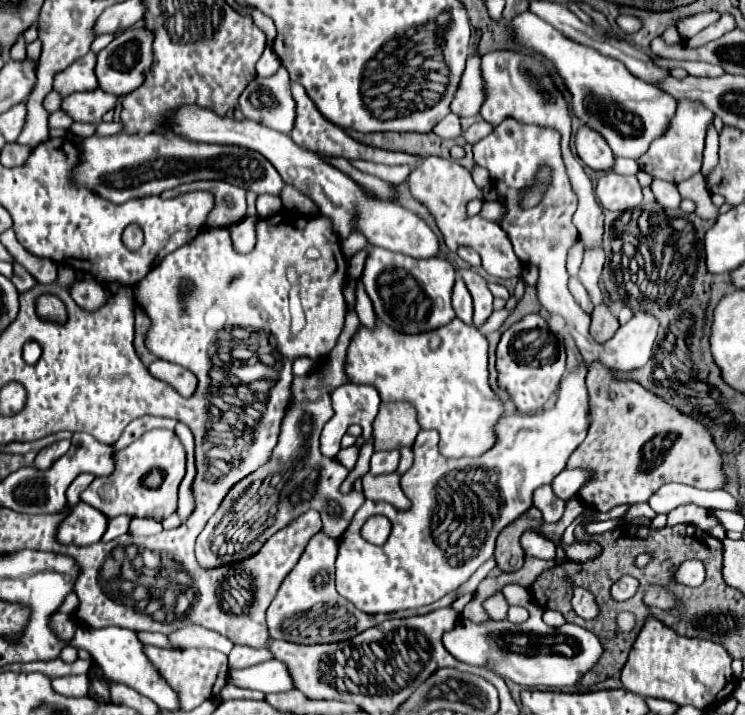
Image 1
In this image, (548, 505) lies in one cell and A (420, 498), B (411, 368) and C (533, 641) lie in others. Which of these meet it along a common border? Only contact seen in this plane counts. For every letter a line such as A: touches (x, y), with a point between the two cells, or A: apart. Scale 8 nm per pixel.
A: touches (535, 490)
B: apart
C: apart

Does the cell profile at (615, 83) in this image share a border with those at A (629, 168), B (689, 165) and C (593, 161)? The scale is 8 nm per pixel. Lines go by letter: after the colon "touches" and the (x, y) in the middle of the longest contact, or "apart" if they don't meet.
A: touches (627, 157)
B: touches (662, 132)
C: touches (602, 137)

